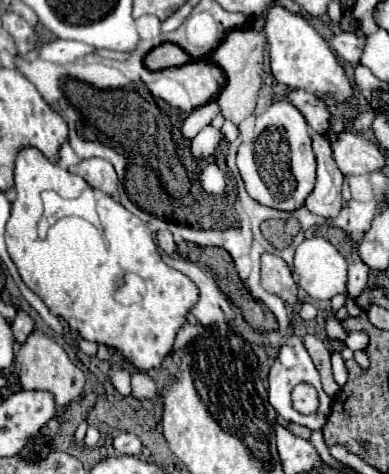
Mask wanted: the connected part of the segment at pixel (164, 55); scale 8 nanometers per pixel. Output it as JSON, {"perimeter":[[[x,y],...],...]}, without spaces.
{"perimeter":[[[172,42],[156,46],[144,58],[144,66],[148,70],[164,70],[170,66],[182,66],[186,62],[190,62],[190,54]]]}

